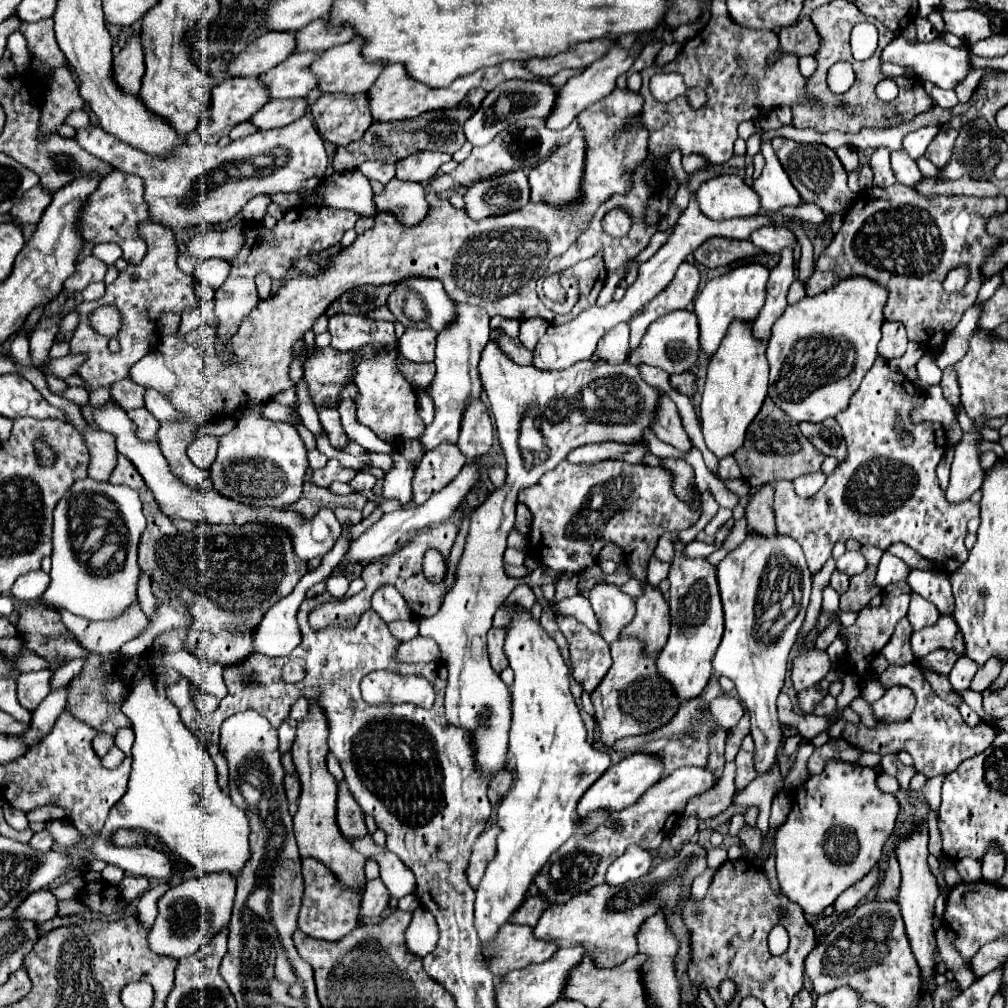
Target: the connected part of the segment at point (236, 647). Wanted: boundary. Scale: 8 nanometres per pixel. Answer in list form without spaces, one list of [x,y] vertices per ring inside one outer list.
[[[118,456],[116,468],[112,470],[110,482],[114,484],[128,484],[140,494],[142,506],[144,506],[144,516],[148,520],[148,526],[140,538],[140,548],[138,548],[138,564],[146,576],[150,576],[152,582],[156,582],[162,590],[166,590],[172,596],[182,596],[184,594],[184,604],[186,608],[196,608],[200,606],[200,612],[204,614],[202,626],[210,630],[210,646],[194,646],[192,650],[198,652],[200,658],[206,658],[208,662],[218,662],[218,664],[232,664],[238,660],[244,660],[252,652],[252,638],[250,632],[258,626],[262,614],[280,598],[288,596],[298,580],[308,572],[306,562],[300,560],[292,552],[292,542],[290,538],[280,530],[272,528],[270,524],[258,524],[250,522],[244,526],[202,526],[198,524],[192,532],[180,532],[176,526],[156,508],[158,504],[154,502],[154,496],[150,488],[144,484],[142,476],[136,472],[136,468],[130,464],[128,458]]]

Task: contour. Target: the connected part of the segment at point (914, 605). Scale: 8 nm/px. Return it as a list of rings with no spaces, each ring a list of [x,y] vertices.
[[[912,592],[910,596],[912,596],[912,600],[910,600],[910,610],[908,610],[908,620],[910,620],[912,628],[922,630],[922,628],[934,626],[940,620],[938,608],[916,592]]]

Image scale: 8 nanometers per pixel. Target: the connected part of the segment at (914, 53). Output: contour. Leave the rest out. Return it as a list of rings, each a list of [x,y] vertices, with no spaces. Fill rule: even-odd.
[[[896,36],[882,50],[880,58],[882,58],[882,62],[892,62],[892,64],[898,64],[898,66],[912,66],[920,80],[930,80],[940,88],[954,90],[956,84],[960,80],[964,80],[970,74],[970,70],[974,70],[972,64],[970,64],[970,54],[972,54],[970,48],[952,48],[938,38],[934,42],[914,42],[914,44],[910,44],[906,38]]]

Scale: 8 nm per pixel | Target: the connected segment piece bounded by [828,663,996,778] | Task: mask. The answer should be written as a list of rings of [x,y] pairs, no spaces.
[[[911,663],[904,666],[889,665],[882,673],[882,684],[886,688],[890,688],[892,684],[902,684],[914,690],[916,694],[916,708],[912,712],[912,718],[908,722],[900,722],[900,724],[878,724],[876,728],[866,728],[864,724],[848,724],[848,722],[836,722],[832,724],[832,728],[828,730],[830,738],[844,738],[854,746],[860,746],[866,752],[880,752],[880,754],[888,754],[888,752],[898,752],[898,750],[906,750],[912,758],[914,758],[914,768],[916,772],[932,778],[938,774],[950,774],[952,770],[958,768],[958,764],[962,760],[968,760],[976,754],[980,754],[982,750],[986,750],[996,732],[992,730],[992,726],[988,726],[986,722],[982,722],[976,728],[970,728],[960,712],[946,704],[944,700],[940,700],[938,696],[934,698],[932,686],[924,680],[922,672]]]

